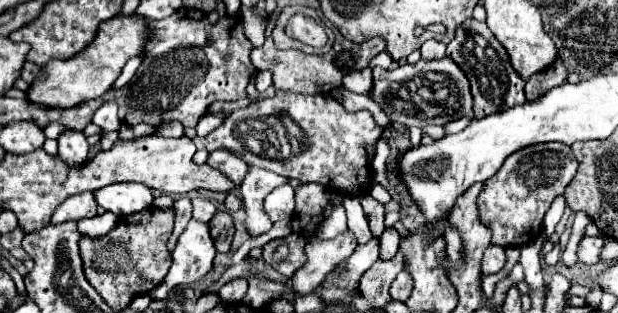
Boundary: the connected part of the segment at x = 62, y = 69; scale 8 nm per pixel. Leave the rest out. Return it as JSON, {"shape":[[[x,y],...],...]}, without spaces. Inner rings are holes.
{"shape":[[[114,16],[112,20],[106,20],[98,26],[98,34],[96,38],[90,42],[90,46],[86,46],[82,52],[78,52],[76,56],[68,58],[68,60],[50,60],[34,78],[34,82],[30,84],[30,88],[26,90],[26,98],[30,102],[34,102],[36,106],[54,106],[54,108],[72,108],[80,102],[92,100],[92,98],[100,98],[104,92],[108,92],[112,88],[112,84],[116,82],[116,78],[120,76],[124,64],[132,58],[142,54],[142,46],[146,44],[146,20],[138,18],[138,16]]]}

